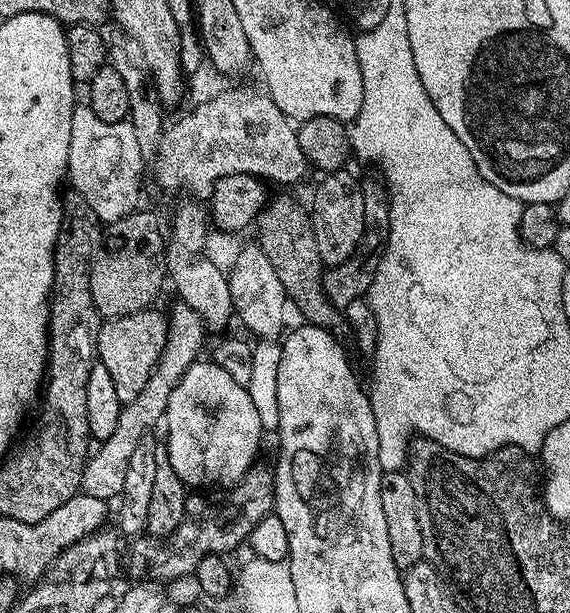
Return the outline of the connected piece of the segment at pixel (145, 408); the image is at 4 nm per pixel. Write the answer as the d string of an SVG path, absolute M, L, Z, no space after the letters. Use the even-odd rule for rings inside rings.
M174 353L174 357L166 357L166 365L155 367L148 383L144 383L144 391L140 391L136 399L123 404L120 419L116 423L116 432L108 435L108 439L102 442L98 454L88 457L82 472L81 492L105 502L109 502L110 497L121 498L124 475L128 475L128 463L132 460L132 451L136 451L136 443L140 443L142 438L147 436L148 431L157 421L159 424L165 418L168 395L172 395L172 387L176 387L176 383L184 375L182 365L178 365L178 361L182 361L182 365L186 365L186 361L194 364L190 357L178 357L178 353ZM170 361L174 361L174 365L170 365Z

